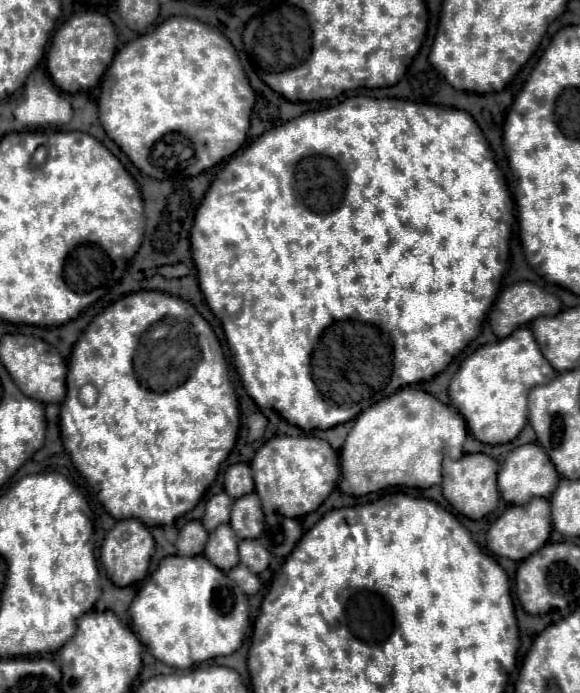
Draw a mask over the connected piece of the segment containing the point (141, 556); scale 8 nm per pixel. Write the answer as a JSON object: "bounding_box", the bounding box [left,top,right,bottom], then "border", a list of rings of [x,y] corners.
{"bounding_box":[101,520,155,586],"border":[[[121,520],[113,526],[113,530],[105,536],[101,544],[101,564],[115,586],[131,586],[147,576],[153,550],[155,550],[155,540],[139,520]]]}

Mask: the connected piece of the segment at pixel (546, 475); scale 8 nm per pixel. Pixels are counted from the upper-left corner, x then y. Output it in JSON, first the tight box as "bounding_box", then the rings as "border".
{"bounding_box":[499,444,559,506],"border":[[[525,444],[515,448],[513,452],[509,452],[507,460],[501,464],[501,470],[499,470],[499,492],[505,502],[515,506],[523,506],[525,502],[537,496],[551,498],[553,490],[557,488],[557,482],[559,482],[559,474],[539,444]]]}

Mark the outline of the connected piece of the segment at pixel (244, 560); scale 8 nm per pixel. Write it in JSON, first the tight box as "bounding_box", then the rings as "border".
{"bounding_box":[239,540,271,574],"border":[[[241,540],[239,542],[239,558],[241,558],[241,564],[245,564],[253,572],[261,574],[269,568],[271,554],[267,548],[263,548],[263,544],[259,540]]]}

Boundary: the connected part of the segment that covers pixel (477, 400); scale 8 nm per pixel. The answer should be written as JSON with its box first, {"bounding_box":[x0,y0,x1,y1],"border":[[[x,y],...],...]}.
{"bounding_box":[449,326,557,444],"border":[[[527,326],[511,336],[475,350],[449,384],[449,398],[465,418],[471,434],[483,444],[507,444],[519,436],[527,422],[527,394],[533,386],[553,380],[557,372],[543,358],[541,348]]]}

